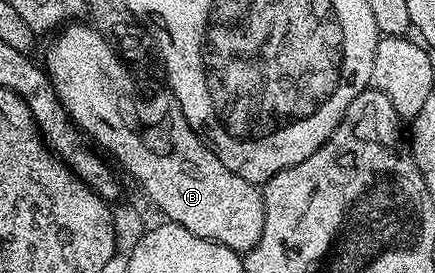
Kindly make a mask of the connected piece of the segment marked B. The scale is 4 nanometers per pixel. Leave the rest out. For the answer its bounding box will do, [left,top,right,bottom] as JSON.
[42,23,265,255]

